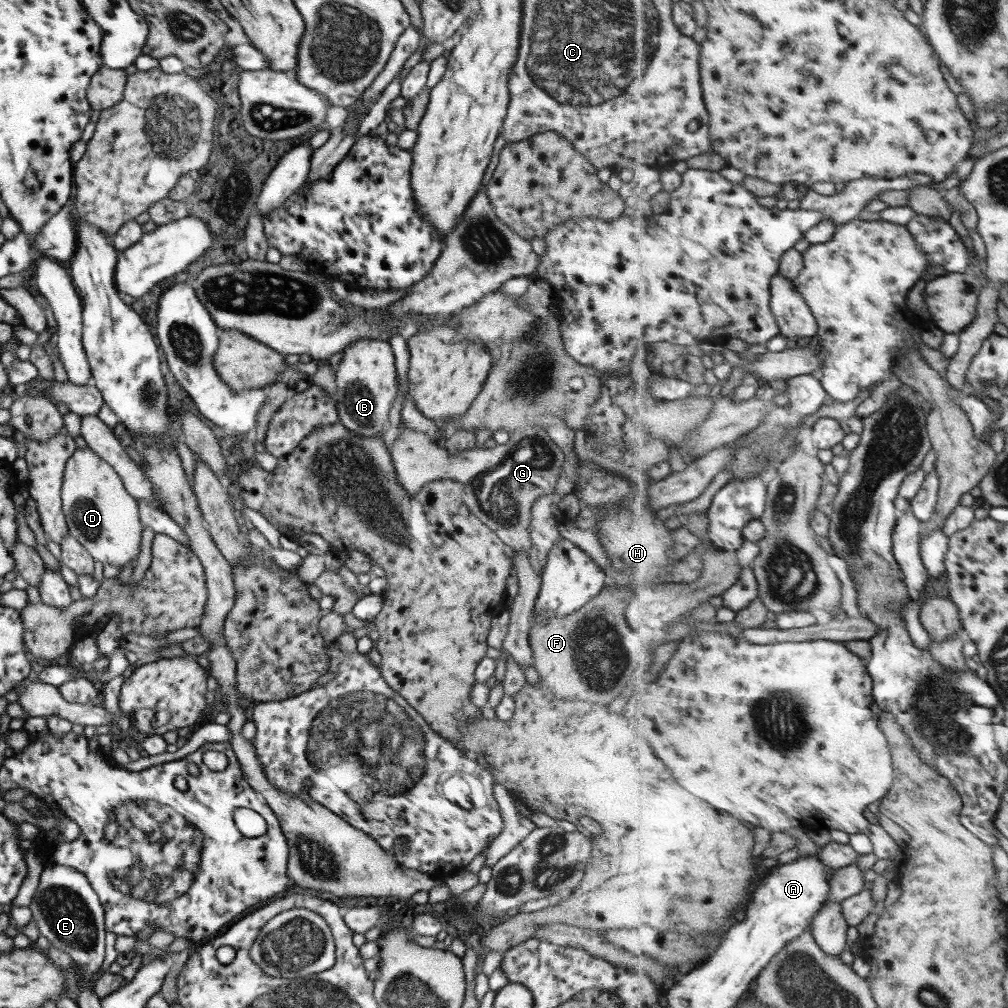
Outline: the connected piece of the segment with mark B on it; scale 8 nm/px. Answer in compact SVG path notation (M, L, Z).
M357 340L357 342L345 346L335 371L334 399L337 401L337 404L335 404L336 414L338 415L337 422L341 423L346 429L366 437L377 435L383 428L383 423L388 421L388 411L395 400L397 387L396 368L396 359L388 341Z

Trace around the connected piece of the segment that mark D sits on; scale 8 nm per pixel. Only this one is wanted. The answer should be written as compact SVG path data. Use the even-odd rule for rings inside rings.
M75 447L65 461L60 501L68 533L93 560L116 566L120 570L131 564L131 560L136 560L142 530L137 499L125 491L111 465L91 449Z

